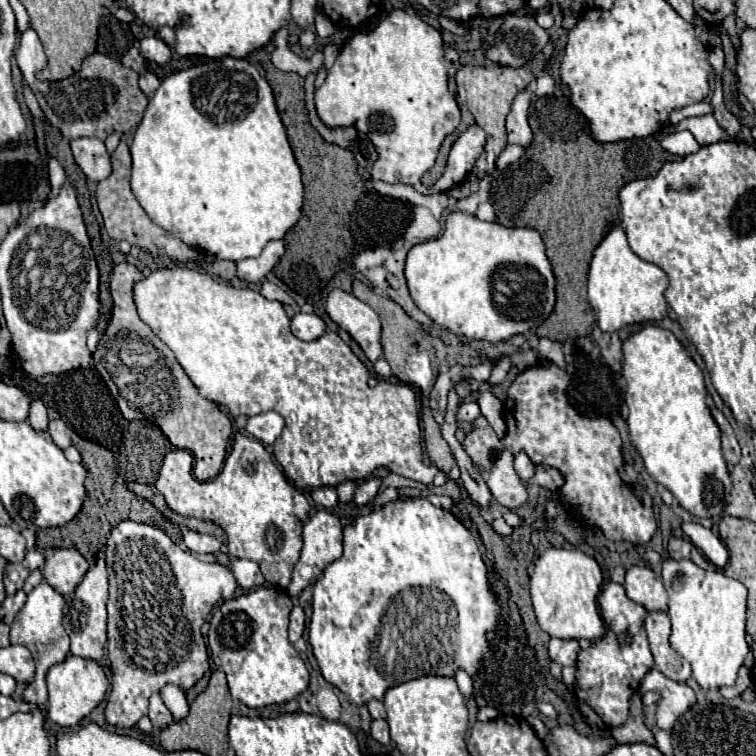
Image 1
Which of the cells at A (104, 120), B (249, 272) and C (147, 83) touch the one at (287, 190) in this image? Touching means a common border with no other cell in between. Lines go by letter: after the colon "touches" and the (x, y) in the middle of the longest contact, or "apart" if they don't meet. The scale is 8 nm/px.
A: touches (143, 114)
B: touches (261, 250)
C: touches (156, 89)

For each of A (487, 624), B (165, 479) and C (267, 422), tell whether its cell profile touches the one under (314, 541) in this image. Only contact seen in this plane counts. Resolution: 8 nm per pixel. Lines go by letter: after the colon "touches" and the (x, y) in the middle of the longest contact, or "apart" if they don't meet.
A: touches (335, 558)
B: touches (300, 552)
C: apart

